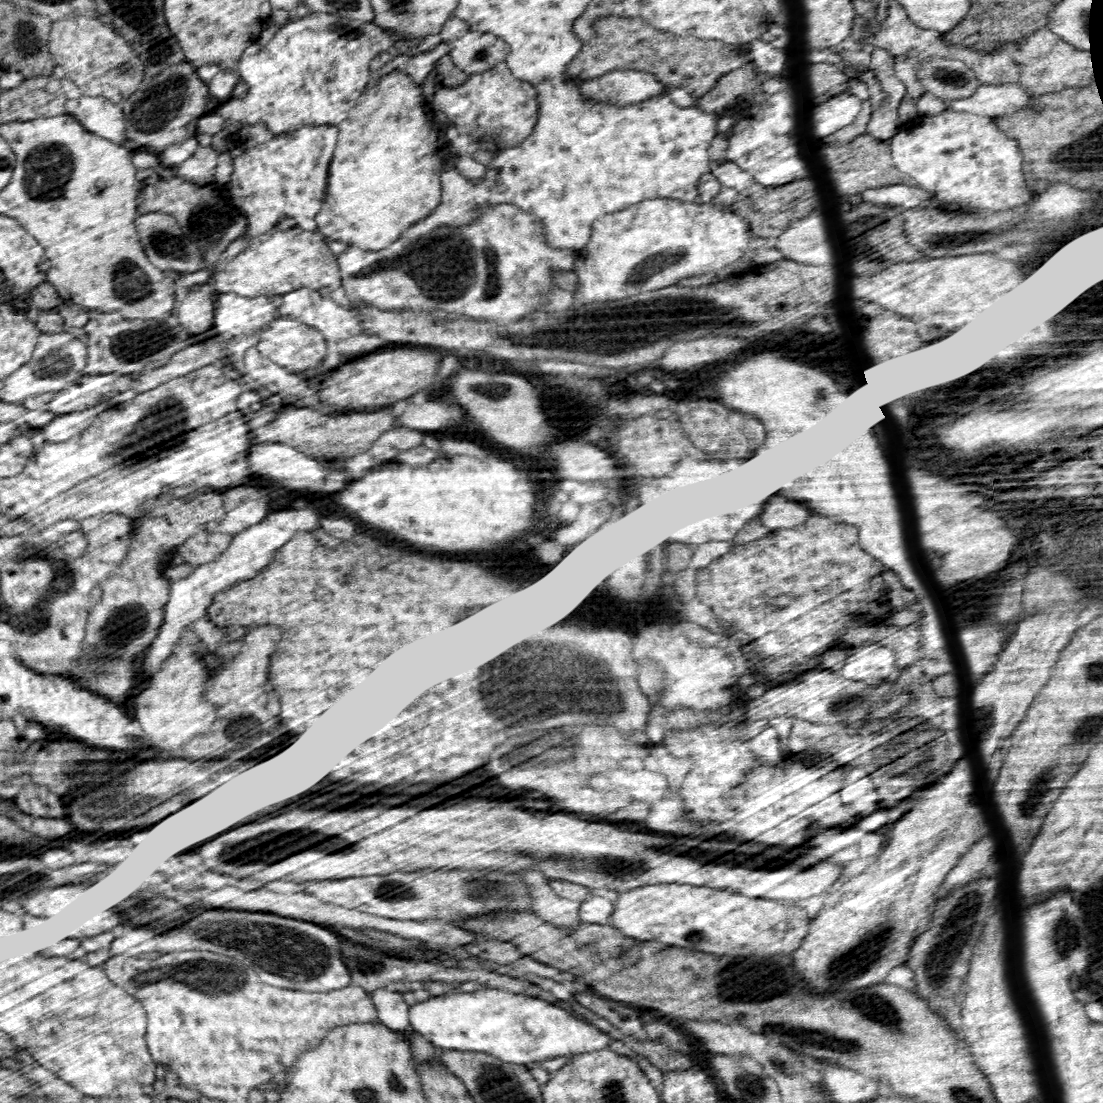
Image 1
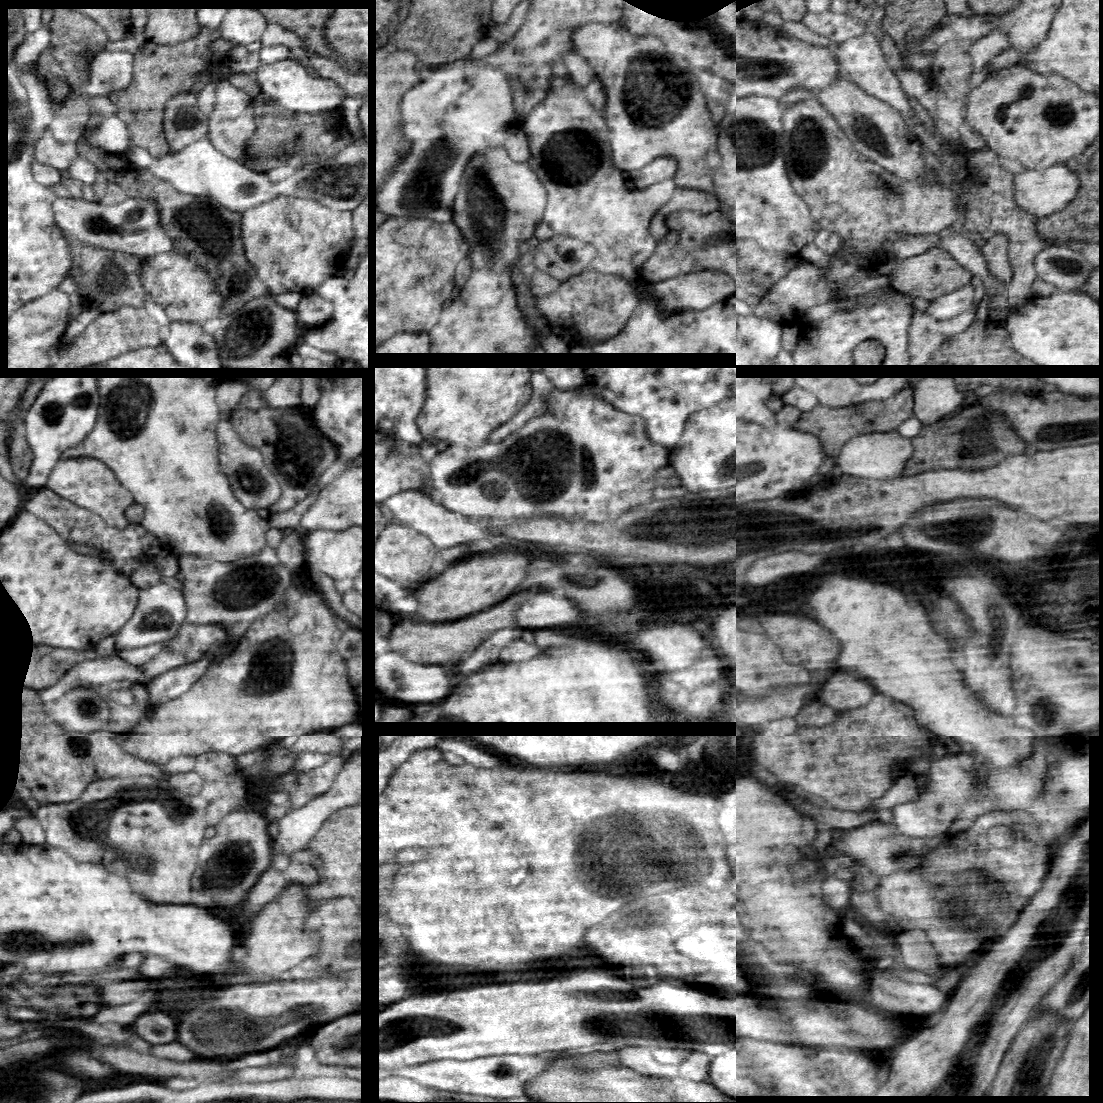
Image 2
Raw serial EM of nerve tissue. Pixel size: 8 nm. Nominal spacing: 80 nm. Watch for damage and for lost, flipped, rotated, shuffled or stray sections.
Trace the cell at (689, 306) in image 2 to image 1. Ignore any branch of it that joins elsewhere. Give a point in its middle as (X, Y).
(628, 87)

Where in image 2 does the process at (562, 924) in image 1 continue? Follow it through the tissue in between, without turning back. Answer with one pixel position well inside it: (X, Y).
(640, 1059)

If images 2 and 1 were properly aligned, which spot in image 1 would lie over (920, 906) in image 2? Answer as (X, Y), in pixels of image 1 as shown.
(857, 754)

